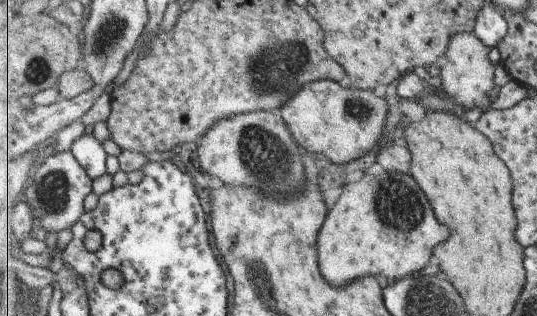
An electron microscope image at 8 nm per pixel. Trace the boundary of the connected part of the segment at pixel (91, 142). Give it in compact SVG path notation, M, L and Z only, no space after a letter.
M84 135L79 138L73 146L73 153L76 158L88 169L93 179L97 179L106 175L108 168L108 152L106 146L95 135Z

